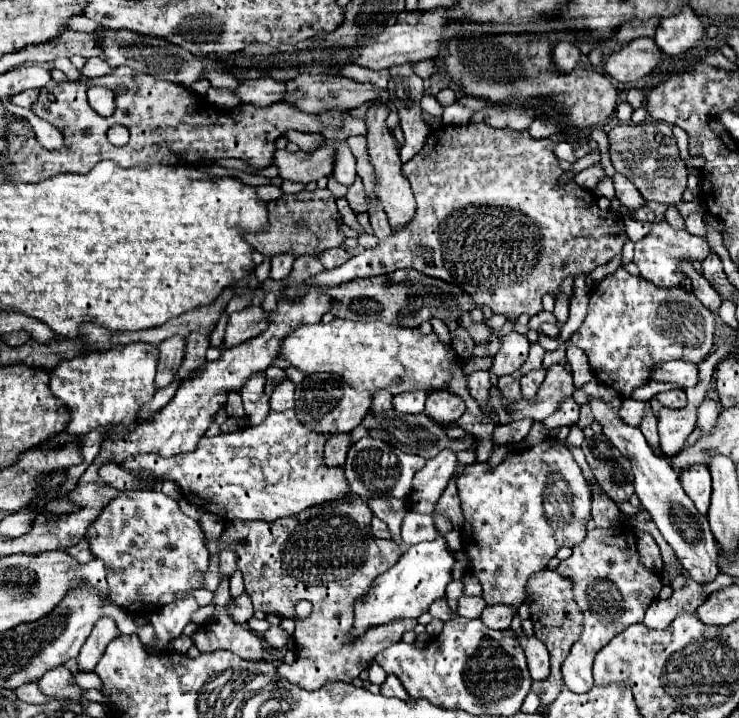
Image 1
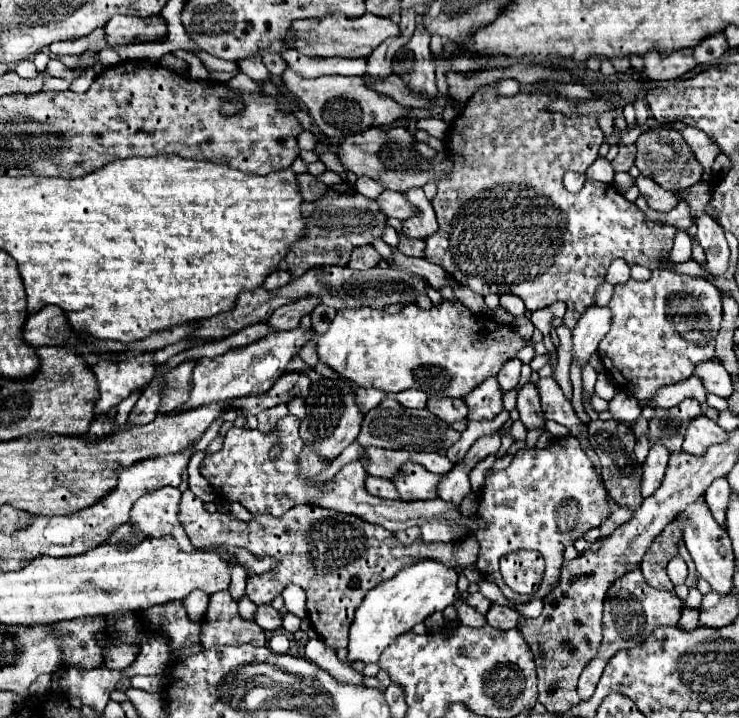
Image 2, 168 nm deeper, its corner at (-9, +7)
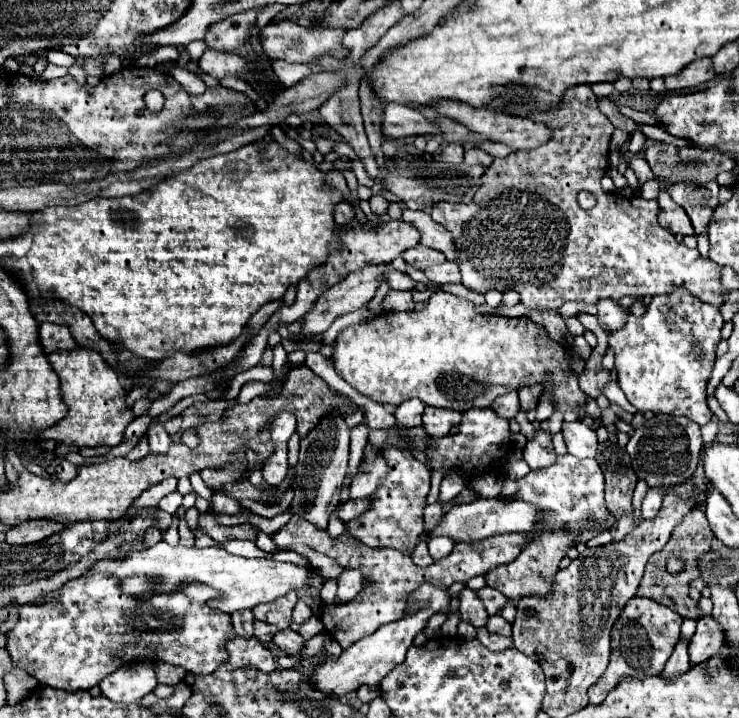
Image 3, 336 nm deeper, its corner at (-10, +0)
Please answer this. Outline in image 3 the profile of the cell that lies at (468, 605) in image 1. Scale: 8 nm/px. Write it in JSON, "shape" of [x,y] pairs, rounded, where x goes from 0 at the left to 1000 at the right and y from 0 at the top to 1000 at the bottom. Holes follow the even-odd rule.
{"shape":[[[628,818],[622,823],[622,848],[620,848],[620,854],[622,854],[625,865],[639,868],[641,873],[655,873],[658,865],[660,865],[660,854],[658,854],[652,837],[647,834],[644,823],[639,823],[633,818]]]}

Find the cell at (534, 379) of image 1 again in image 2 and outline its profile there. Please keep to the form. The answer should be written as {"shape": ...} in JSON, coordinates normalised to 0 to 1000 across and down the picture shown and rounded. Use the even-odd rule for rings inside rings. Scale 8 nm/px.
{"shape":[[[729,526],[727,532],[727,543],[732,552],[732,568],[737,577],[737,585],[751,585],[756,591],[762,591],[775,607],[783,607],[786,602],[786,588],[781,582],[781,577],[775,574],[773,560],[762,552],[756,535],[751,532],[751,526]]]}

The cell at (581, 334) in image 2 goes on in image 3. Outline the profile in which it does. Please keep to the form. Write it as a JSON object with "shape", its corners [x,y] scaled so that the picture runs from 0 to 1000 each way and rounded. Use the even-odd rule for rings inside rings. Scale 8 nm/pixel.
{"shape":[[[812,416],[809,419],[809,444],[823,453],[823,461],[834,461],[839,455],[844,455],[844,447],[850,444],[853,430],[842,428],[836,419],[831,416]]]}

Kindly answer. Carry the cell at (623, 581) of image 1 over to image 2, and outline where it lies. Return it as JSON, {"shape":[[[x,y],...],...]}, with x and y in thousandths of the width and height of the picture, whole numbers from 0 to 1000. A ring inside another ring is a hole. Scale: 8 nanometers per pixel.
{"shape":[[[857,791],[851,797],[846,797],[840,805],[835,805],[819,830],[819,841],[816,841],[816,891],[808,903],[808,914],[800,916],[794,922],[794,928],[789,930],[786,942],[783,942],[783,953],[781,953],[781,964],[786,969],[786,975],[797,975],[808,958],[808,950],[816,939],[819,925],[824,922],[824,916],[835,908],[843,905],[848,900],[859,900],[859,894],[867,894],[870,889],[876,889],[876,883],[881,883],[881,877],[886,872],[911,872],[919,864],[919,850],[922,850],[922,836],[916,833],[916,827],[908,822],[892,822],[884,819],[873,811],[867,791]]]}

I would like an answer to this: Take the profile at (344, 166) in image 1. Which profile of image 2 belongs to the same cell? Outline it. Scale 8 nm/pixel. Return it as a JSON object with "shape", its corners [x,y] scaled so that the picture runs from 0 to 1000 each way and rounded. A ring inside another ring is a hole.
{"shape":[[[483,245],[483,251],[480,251],[480,265],[483,265],[486,270],[502,276],[502,279],[507,279],[507,276],[518,267],[518,262],[513,259],[513,253],[507,253],[507,251],[497,248],[497,245]]]}

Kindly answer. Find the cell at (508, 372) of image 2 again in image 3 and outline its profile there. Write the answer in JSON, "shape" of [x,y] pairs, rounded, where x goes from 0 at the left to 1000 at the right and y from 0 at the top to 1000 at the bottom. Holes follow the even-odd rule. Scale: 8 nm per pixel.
{"shape":[[[685,547],[682,553],[674,553],[668,561],[666,561],[666,570],[671,575],[677,575],[679,584],[696,584],[704,564],[701,564],[701,547]]]}

